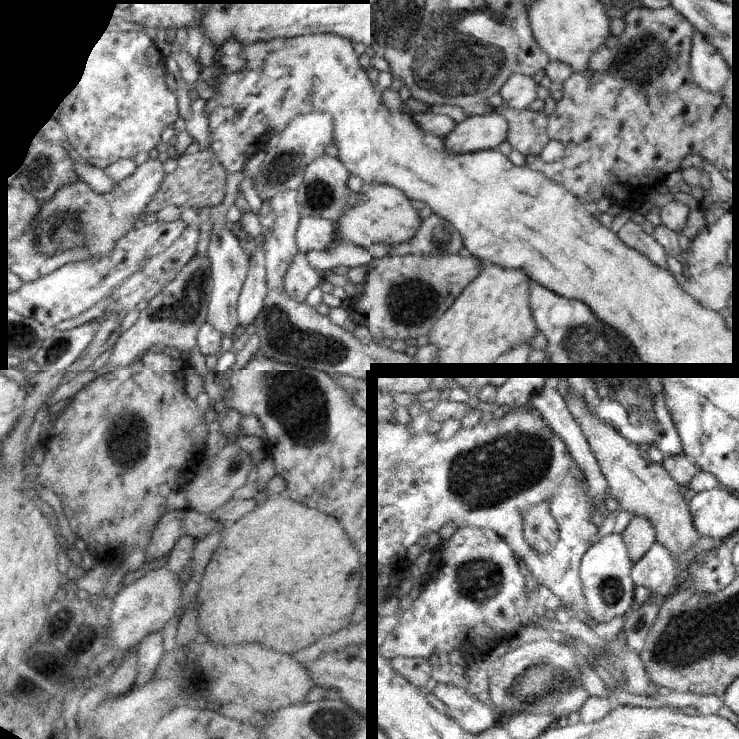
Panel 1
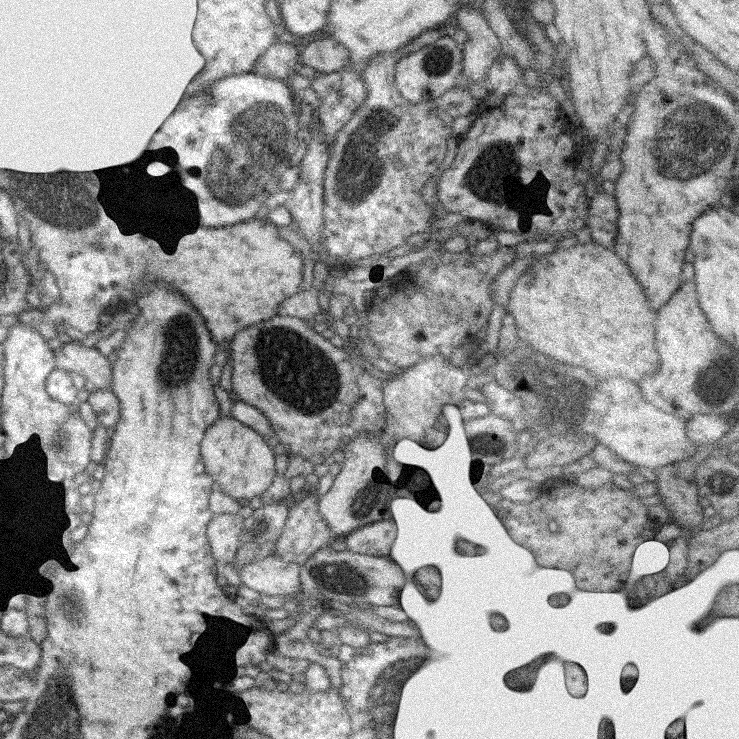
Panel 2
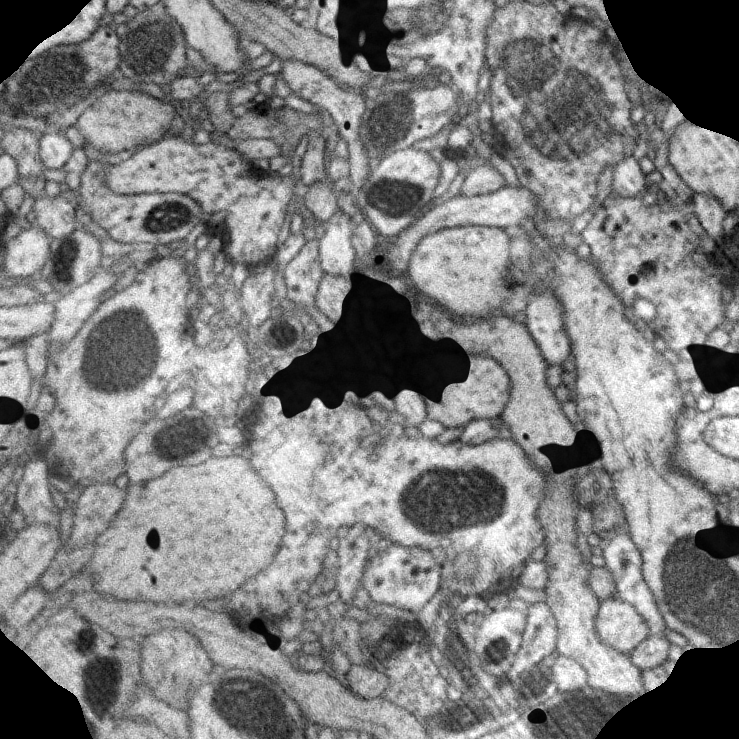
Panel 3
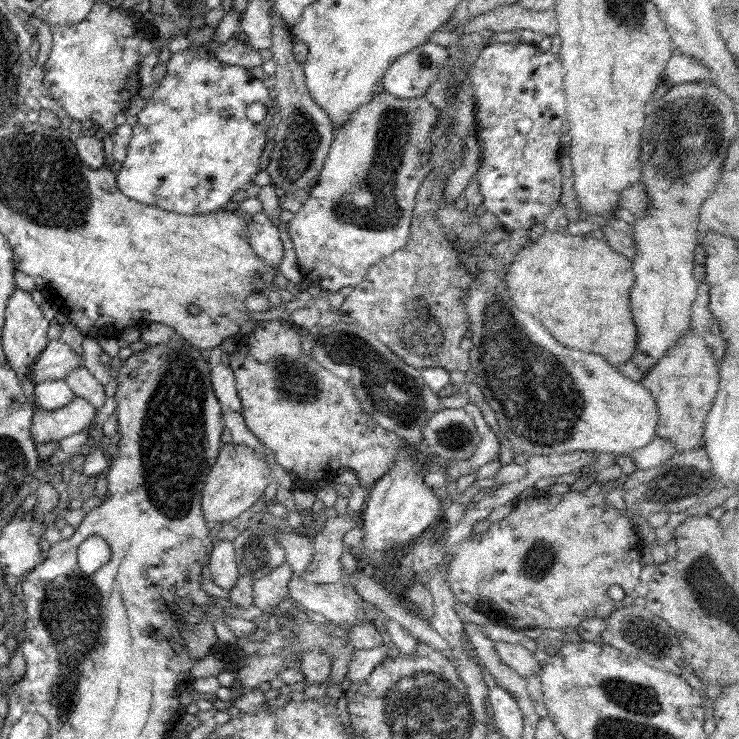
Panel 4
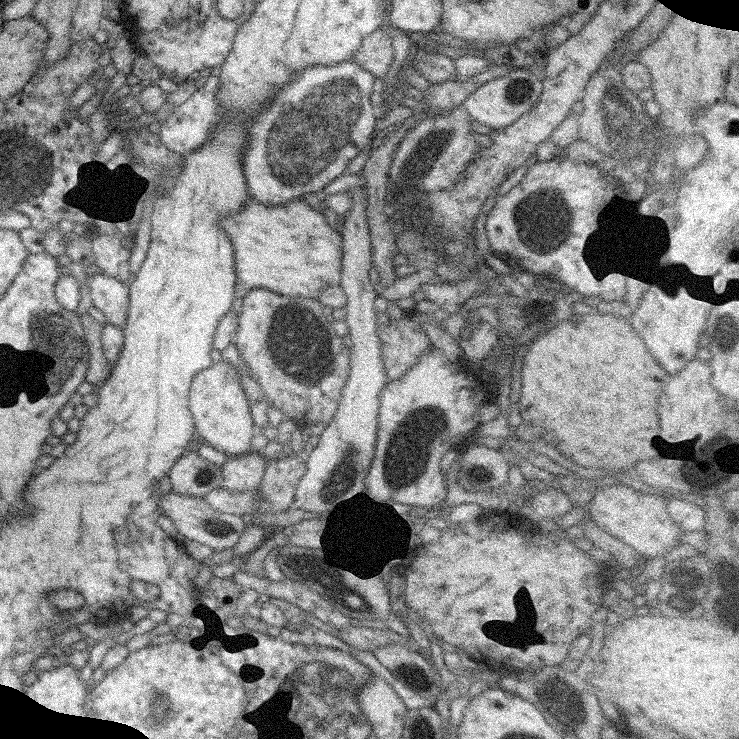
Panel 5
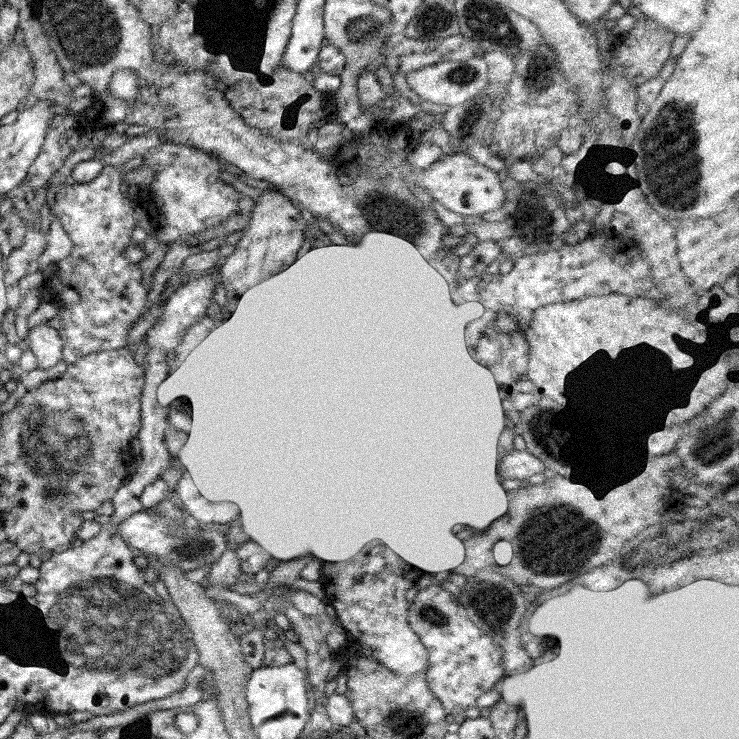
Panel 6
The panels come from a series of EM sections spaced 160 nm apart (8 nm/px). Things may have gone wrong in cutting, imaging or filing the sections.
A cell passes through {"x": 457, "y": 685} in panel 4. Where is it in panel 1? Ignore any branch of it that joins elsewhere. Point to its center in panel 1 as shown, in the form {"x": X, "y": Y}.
{"x": 76, "y": 223}

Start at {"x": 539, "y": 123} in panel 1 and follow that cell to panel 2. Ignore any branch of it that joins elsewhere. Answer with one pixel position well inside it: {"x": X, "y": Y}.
{"x": 236, "y": 276}

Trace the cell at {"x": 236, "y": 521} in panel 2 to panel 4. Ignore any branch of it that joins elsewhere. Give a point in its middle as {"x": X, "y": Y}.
{"x": 224, "y": 574}

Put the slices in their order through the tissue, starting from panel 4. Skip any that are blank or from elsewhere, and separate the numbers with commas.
4, 2, 5, 1, 3, 6

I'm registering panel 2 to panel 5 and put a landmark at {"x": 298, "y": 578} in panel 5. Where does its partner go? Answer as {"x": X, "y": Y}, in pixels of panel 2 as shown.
{"x": 358, "y": 590}

